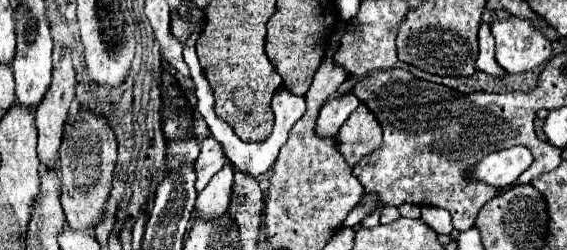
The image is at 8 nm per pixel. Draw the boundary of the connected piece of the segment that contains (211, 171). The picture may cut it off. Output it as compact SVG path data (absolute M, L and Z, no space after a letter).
M210 136L202 142L200 146L200 154L198 158L194 160L194 172L196 172L196 182L194 182L194 188L196 192L202 192L206 188L206 184L210 182L210 178L220 172L222 164L224 164L224 152L222 152L222 146L216 144L216 140Z

